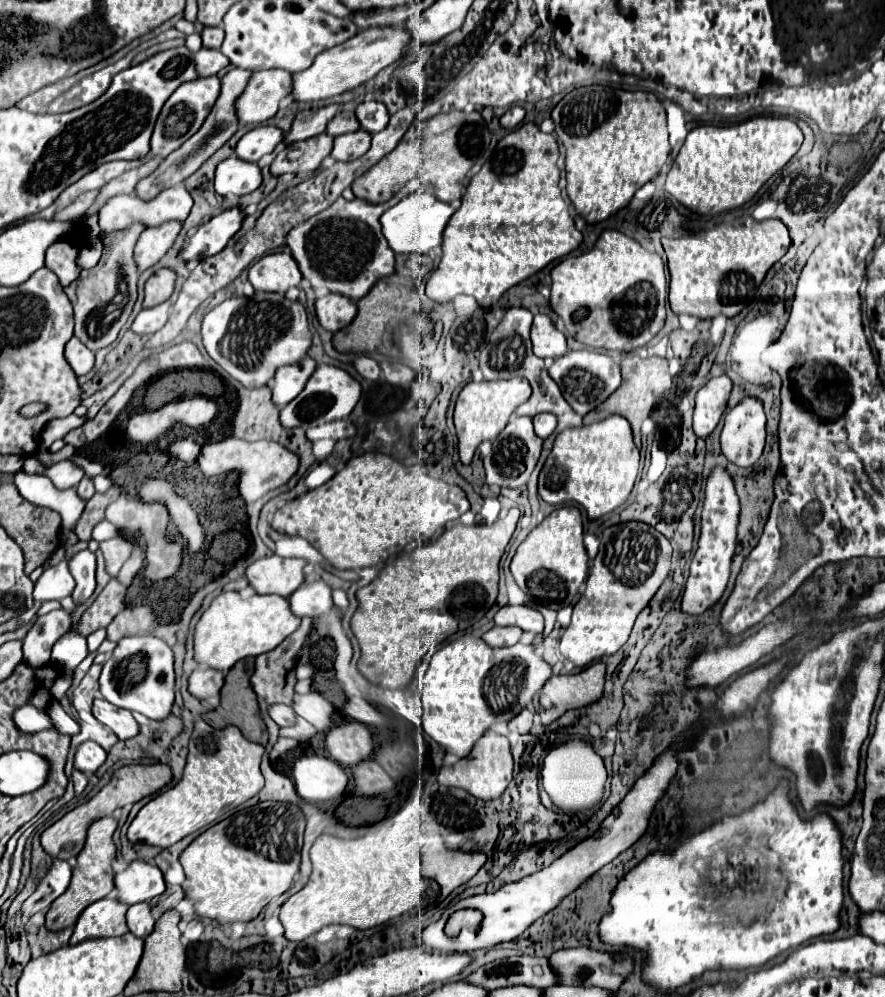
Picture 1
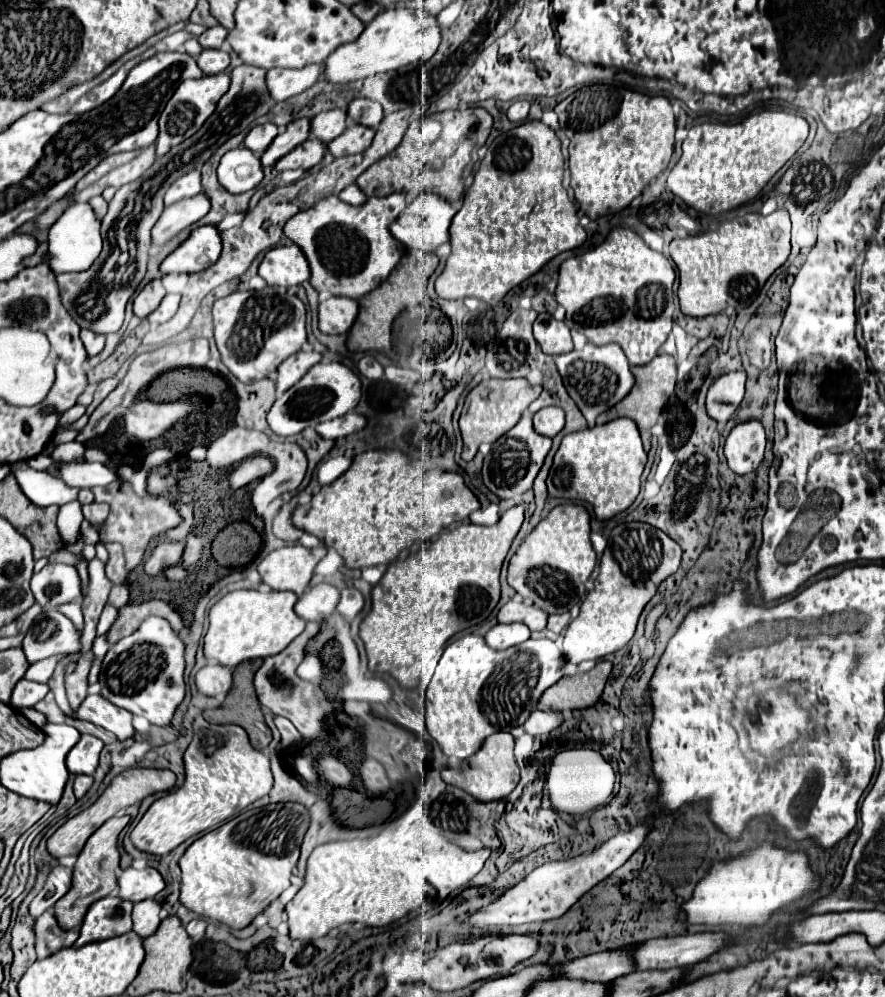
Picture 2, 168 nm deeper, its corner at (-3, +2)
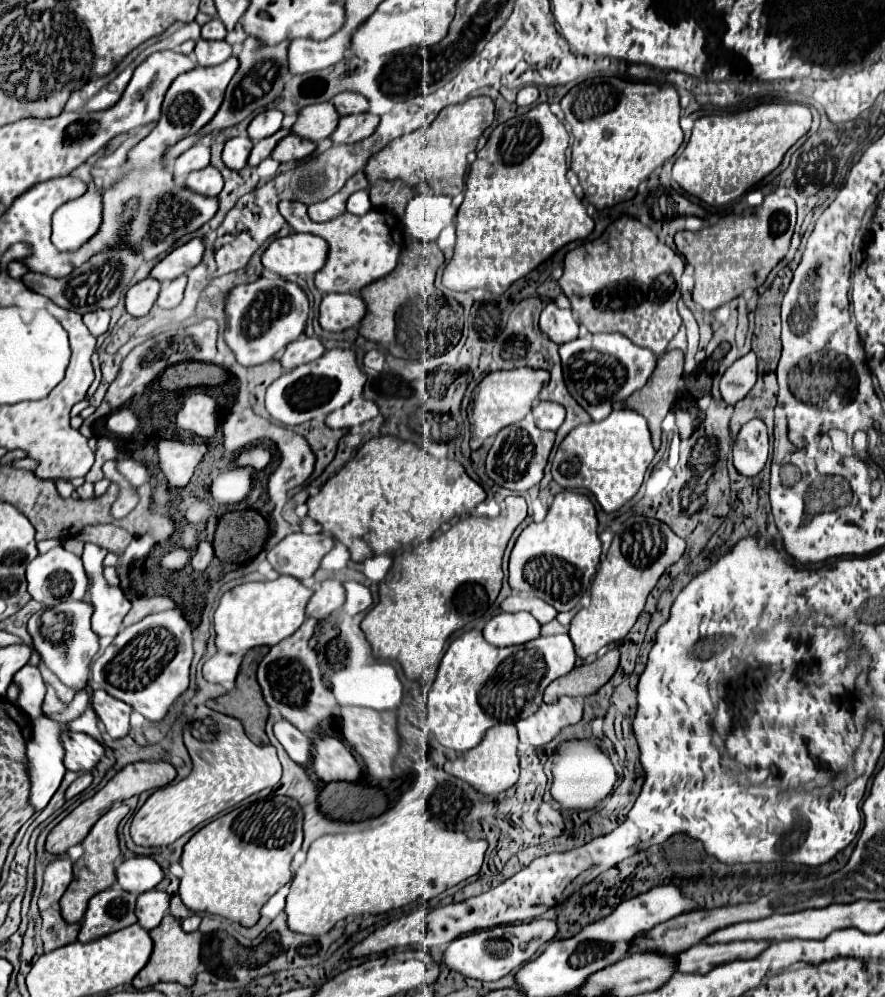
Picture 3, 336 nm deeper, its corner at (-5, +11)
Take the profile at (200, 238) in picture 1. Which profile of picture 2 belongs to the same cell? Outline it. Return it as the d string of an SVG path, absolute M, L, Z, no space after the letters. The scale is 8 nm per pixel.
M200 226L190 232L190 236L166 256L160 270L164 274L174 272L200 272L212 266L222 252L222 236L216 226Z

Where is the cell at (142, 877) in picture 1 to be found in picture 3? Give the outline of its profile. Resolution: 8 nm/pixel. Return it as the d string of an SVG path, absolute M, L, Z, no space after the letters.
M146 855L132 857L116 869L118 885L124 891L132 891L136 895L154 889L162 881L162 877L164 873L160 865L152 857L146 857Z

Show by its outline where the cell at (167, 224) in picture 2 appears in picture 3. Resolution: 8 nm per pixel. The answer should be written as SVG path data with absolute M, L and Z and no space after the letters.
M208 165L204 169L192 171L186 179L186 187L200 193L200 195L208 195L208 197L216 197L222 187L224 187L224 179L220 175L220 171L214 165Z

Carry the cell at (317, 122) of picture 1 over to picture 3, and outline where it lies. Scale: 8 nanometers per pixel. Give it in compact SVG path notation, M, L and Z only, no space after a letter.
M280 129L280 131L274 133L272 137L258 141L258 143L254 145L250 157L248 157L248 165L250 165L250 167L256 167L260 161L264 161L266 157L270 157L270 153L272 153L274 147L276 147L276 143L278 143L284 135L288 135L288 131L286 131L286 129Z

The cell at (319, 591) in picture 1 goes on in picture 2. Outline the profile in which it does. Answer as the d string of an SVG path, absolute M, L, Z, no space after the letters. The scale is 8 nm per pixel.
M318 584L318 586L308 588L306 594L298 598L294 610L304 620L322 622L324 618L328 618L336 610L338 598L340 598L340 592L338 592L336 586L332 586L332 584Z

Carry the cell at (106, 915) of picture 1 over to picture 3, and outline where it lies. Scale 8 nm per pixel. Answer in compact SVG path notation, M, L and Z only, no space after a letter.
M116 885L106 891L100 891L88 903L88 911L84 915L78 941L88 943L134 925L136 923L134 905L136 895Z

